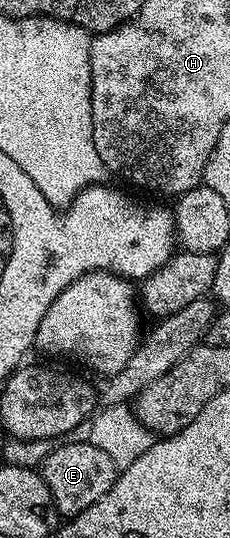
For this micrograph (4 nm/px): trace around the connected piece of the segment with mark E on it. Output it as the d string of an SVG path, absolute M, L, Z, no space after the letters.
M65 440L50 449L45 461L39 467L39 473L51 492L51 500L55 504L58 515L70 519L79 512L91 508L95 500L111 492L119 467L111 460L111 456L107 456L107 452L95 448L93 442Z

